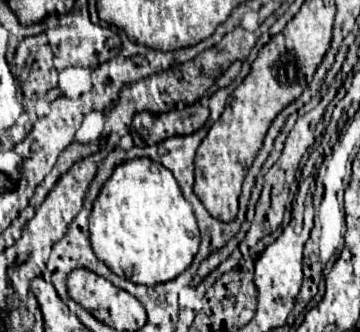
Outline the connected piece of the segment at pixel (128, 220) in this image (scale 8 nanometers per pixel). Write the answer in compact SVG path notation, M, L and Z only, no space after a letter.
M135 158L115 168L93 204L89 230L95 256L99 256L99 260L103 260L117 276L143 286L157 286L175 280L191 266L199 250L199 228L191 204L183 198L173 174L163 164L149 158Z

